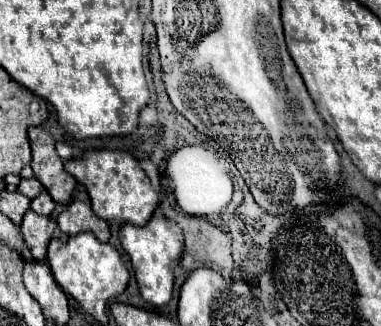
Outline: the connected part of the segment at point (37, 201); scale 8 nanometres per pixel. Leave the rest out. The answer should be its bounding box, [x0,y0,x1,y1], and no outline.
[31,191,55,217]

